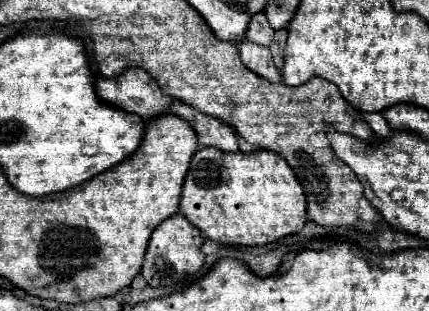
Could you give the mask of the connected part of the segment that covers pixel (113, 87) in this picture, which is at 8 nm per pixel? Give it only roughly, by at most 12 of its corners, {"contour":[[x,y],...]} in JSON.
{"contour":[[140,67],[94,77],[100,99],[144,121],[166,113],[170,97]]}

